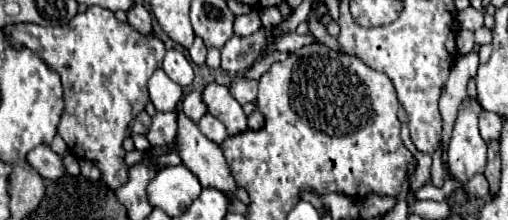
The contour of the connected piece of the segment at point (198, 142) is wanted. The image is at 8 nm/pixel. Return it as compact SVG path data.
M180 109L178 113L178 133L176 133L176 151L182 163L198 177L202 185L216 185L228 199L234 199L236 183L228 173L228 163L224 161L222 149L206 139L198 125L186 117Z

